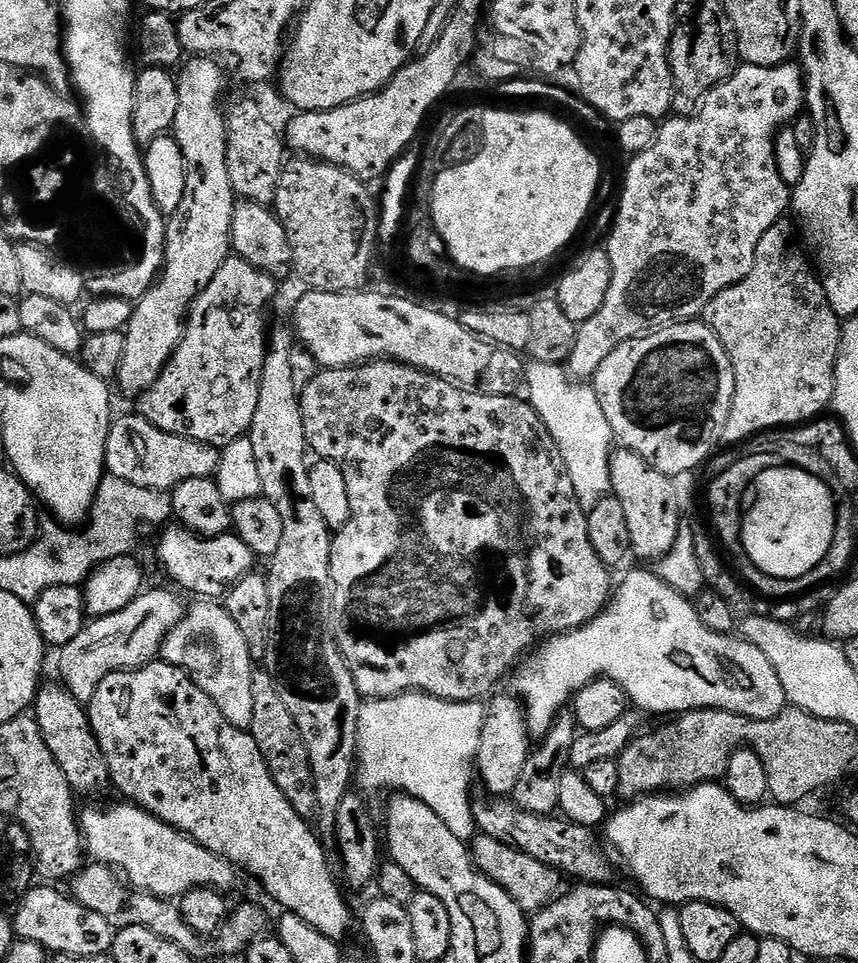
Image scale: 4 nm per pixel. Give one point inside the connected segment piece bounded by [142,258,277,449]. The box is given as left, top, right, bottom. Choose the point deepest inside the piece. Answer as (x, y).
(208, 392)

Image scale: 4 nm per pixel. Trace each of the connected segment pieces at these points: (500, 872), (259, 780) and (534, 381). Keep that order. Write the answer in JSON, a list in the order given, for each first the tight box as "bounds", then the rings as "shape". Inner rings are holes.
[{"bounds":[470,835,566,914],"shape":[[[477,835],[471,841],[470,851],[472,866],[477,868],[483,876],[502,886],[502,890],[506,890],[506,894],[510,894],[510,898],[514,898],[514,902],[518,902],[518,906],[526,914],[540,912],[546,906],[553,904],[566,891],[566,885],[564,885],[566,877],[560,869],[552,868],[546,862],[538,862],[538,858],[530,858],[530,854],[515,848],[512,844],[498,842],[498,838]]]},{"bounds":[86,662,352,941],"shape":[[[163,662],[115,672],[102,681],[86,707],[98,746],[106,754],[111,783],[114,788],[116,784],[125,801],[144,808],[237,869],[245,868],[260,879],[261,886],[284,907],[285,913],[302,918],[326,938],[343,941],[352,924],[352,912],[340,893],[342,884],[337,873],[335,876],[328,865],[321,837],[275,785],[251,733],[235,728],[188,673]]]},{"bounds":[525,360,615,508],"shape":[[[532,360],[525,367],[528,401],[550,430],[551,437],[562,450],[564,465],[570,474],[581,507],[590,508],[611,489],[609,462],[614,450],[615,436],[598,401],[596,389],[589,383],[571,378],[569,371],[559,364]]]}]

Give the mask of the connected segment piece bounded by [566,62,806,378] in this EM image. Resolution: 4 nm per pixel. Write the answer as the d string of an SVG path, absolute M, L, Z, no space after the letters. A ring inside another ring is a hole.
M789 62L773 68L741 63L730 79L723 80L718 86L714 86L714 90L710 90L706 94L706 98L697 107L693 116L673 115L671 118L665 119L659 125L654 146L650 146L650 150L633 156L627 161L629 164L628 173L624 176L624 193L620 196L620 209L616 212L616 221L612 224L612 233L609 234L608 245L606 245L612 267L610 291L606 294L606 302L602 302L602 310L598 310L598 314L594 314L594 318L590 318L576 329L574 350L566 361L573 377L591 378L595 376L598 366L608 357L610 350L622 346L622 342L627 340L647 336L653 326L695 321L703 313L705 306L715 296L722 294L722 290L742 282L746 278L746 274L750 274L750 270L756 265L756 258L760 254L762 234L766 234L766 230L770 230L770 226L785 219L790 208L790 186L786 182L782 182L782 174L778 174L778 162L774 158L776 136L785 126L791 125L805 111L805 108L804 70L799 63Z

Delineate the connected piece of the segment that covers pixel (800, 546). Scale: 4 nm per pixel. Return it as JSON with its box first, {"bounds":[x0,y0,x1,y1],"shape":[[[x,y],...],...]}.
{"bounds":[742,466,838,580],"shape":[[[769,466],[765,472],[757,478],[754,485],[754,495],[751,497],[750,503],[747,505],[744,519],[742,521],[742,539],[744,542],[743,555],[756,569],[758,569],[759,572],[765,572],[765,574],[771,576],[773,580],[797,580],[806,574],[810,574],[810,570],[814,570],[822,561],[829,559],[832,551],[832,540],[837,533],[836,518],[838,515],[838,504],[837,501],[836,504],[832,501],[832,492],[826,485],[824,485],[824,483],[825,481],[821,479],[821,477],[791,466]]]}

